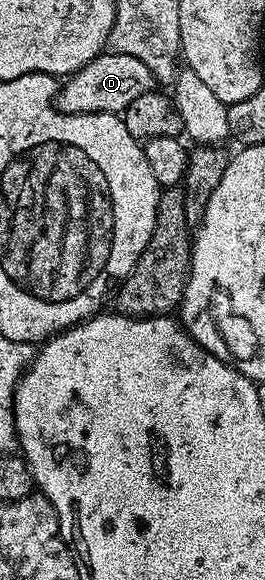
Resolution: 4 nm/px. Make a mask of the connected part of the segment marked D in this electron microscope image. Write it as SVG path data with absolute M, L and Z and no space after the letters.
M119 51L97 55L95 59L88 61L88 65L75 71L63 83L66 84L59 91L57 88L56 91L56 106L66 115L95 115L101 111L109 115L122 113L125 112L128 105L132 105L132 101L136 101L136 97L153 91L156 87L154 74L148 69L148 65L144 65L144 61L140 61L136 57L128 57Z

